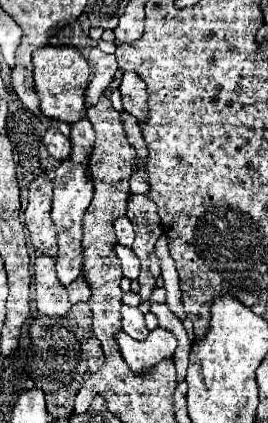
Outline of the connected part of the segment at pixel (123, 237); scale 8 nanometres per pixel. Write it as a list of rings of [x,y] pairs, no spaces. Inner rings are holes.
[[[123,215],[115,221],[115,235],[117,235],[117,243],[127,245],[127,247],[133,245],[135,233],[133,233],[133,227],[131,227],[131,221],[129,221],[127,215]]]

